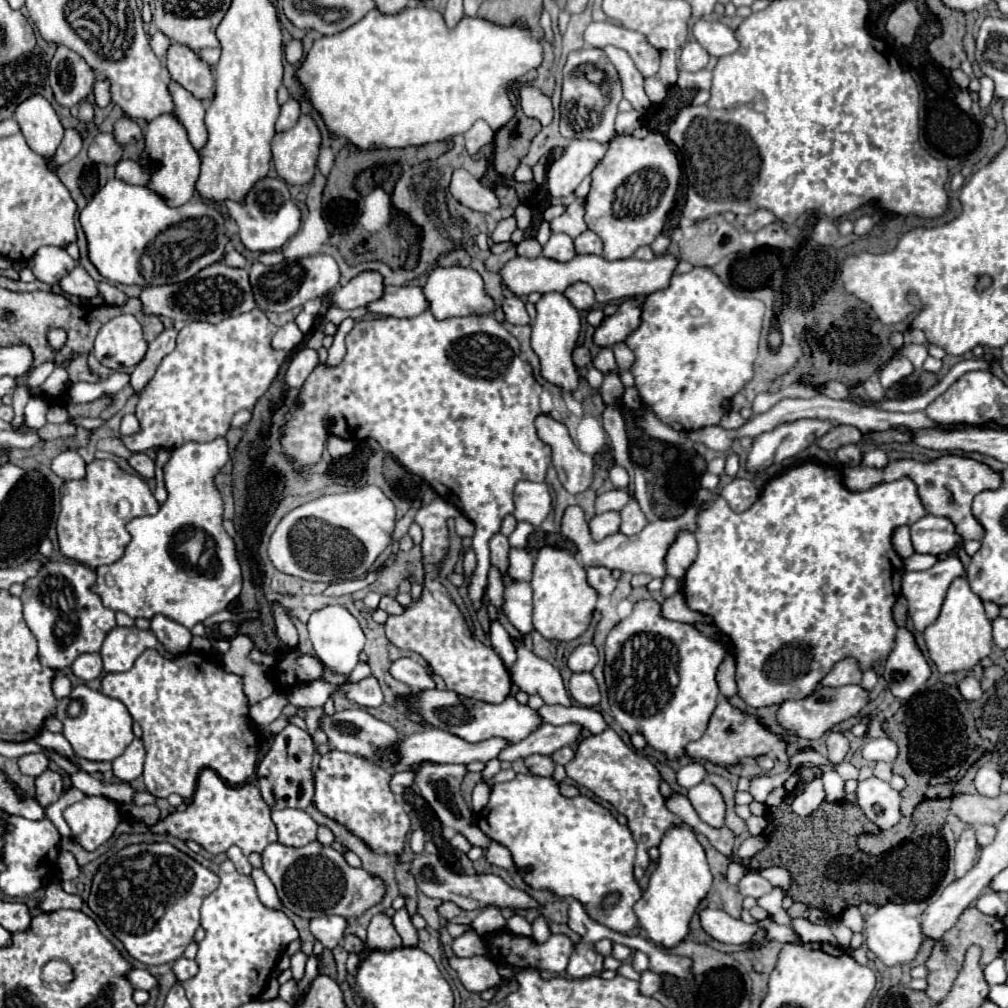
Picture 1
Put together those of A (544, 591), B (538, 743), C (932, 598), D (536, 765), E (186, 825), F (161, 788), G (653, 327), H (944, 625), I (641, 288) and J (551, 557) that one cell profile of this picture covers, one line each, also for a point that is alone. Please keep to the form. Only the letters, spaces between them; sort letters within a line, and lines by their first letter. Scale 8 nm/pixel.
A J
B
C
D
E
F
G
H
I

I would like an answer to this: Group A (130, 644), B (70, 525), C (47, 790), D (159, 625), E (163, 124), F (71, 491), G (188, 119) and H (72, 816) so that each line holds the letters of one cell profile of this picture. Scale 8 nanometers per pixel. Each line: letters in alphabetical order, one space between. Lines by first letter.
A
B F
C
D
E
G
H

